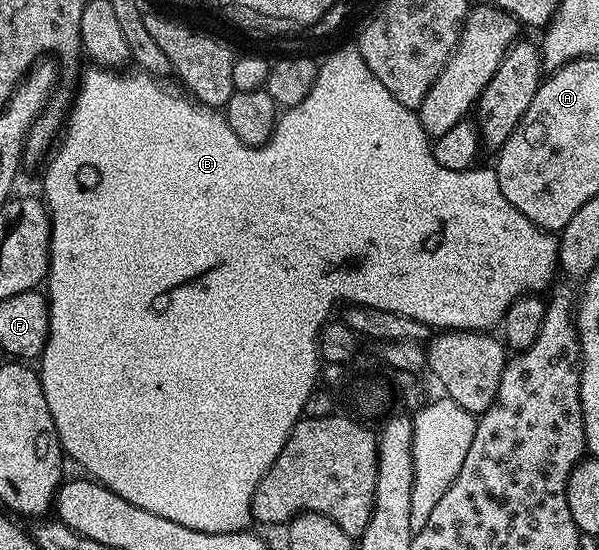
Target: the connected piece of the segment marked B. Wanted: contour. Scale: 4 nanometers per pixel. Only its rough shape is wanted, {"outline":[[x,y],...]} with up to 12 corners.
{"outline":[[358,47],[249,148],[91,66],[46,161],[68,461],[221,534],[331,303],[482,332],[559,242]]}

